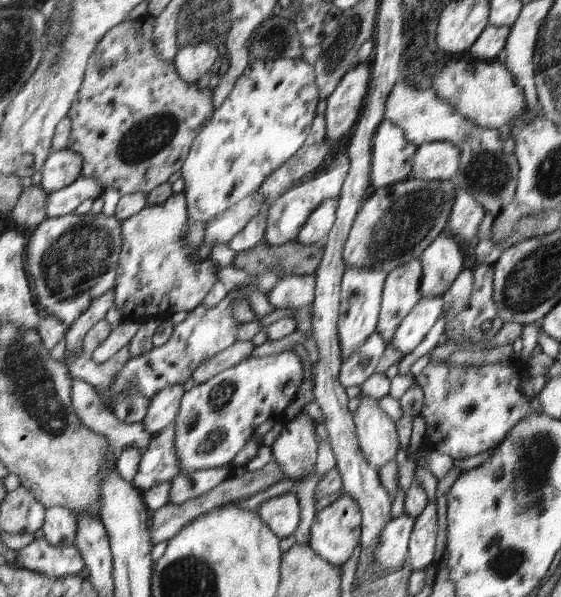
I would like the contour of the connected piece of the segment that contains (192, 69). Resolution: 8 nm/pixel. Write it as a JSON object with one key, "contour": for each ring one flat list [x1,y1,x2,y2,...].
{"contour":[[198,42,177,48,173,63,182,79,196,84,204,73,210,72,216,57,218,50,212,42]]}

